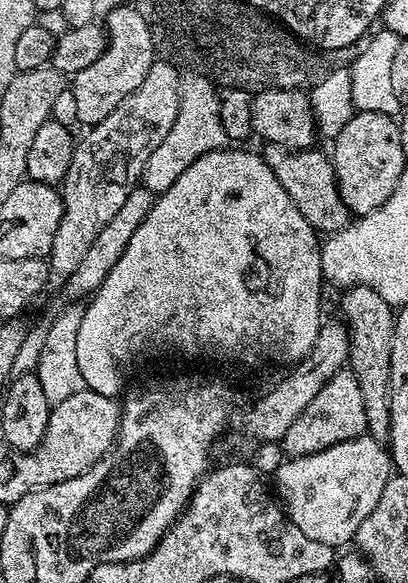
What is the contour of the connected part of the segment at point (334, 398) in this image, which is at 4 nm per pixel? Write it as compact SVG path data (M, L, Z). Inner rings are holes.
M351 370L335 372L331 378L310 398L310 406L304 410L292 422L286 430L283 443L288 444L289 453L307 454L318 452L330 444L336 444L339 440L351 439L363 433L367 429L366 406L362 402L362 390L358 390L357 379Z

